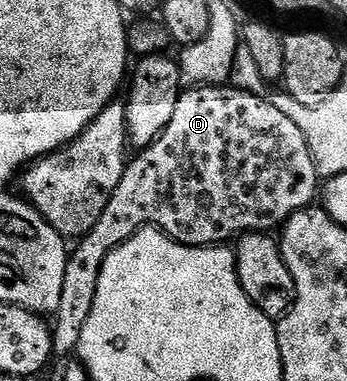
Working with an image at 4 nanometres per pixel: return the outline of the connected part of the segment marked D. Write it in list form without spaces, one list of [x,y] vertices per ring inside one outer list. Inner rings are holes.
[[[218,85],[184,88],[177,99],[177,107],[173,111],[173,119],[169,119],[169,127],[165,127],[165,131],[151,146],[135,155],[139,157],[132,156],[130,158],[127,170],[121,175],[121,183],[117,183],[117,191],[113,191],[105,211],[101,211],[101,219],[97,219],[95,226],[81,238],[76,244],[79,246],[72,253],[70,250],[69,256],[66,258],[63,266],[63,282],[61,283],[61,303],[53,315],[53,324],[51,325],[51,347],[56,354],[67,353],[63,355],[71,355],[78,350],[81,331],[85,331],[85,322],[89,319],[89,311],[93,311],[97,279],[105,259],[120,243],[128,241],[139,229],[154,227],[175,241],[181,242],[186,242],[188,238],[191,238],[198,239],[203,243],[227,243],[230,242],[230,237],[235,239],[245,233],[278,230],[283,222],[289,220],[297,211],[308,208],[314,202],[311,201],[314,197],[316,200],[317,194],[321,189],[321,178],[315,166],[313,155],[309,151],[309,143],[305,143],[305,135],[301,135],[301,127],[297,127],[297,123],[293,123],[293,119],[289,119],[289,115],[285,115],[285,111],[273,107],[273,103],[266,96],[258,97],[255,93],[246,93],[243,89],[231,88]]]

